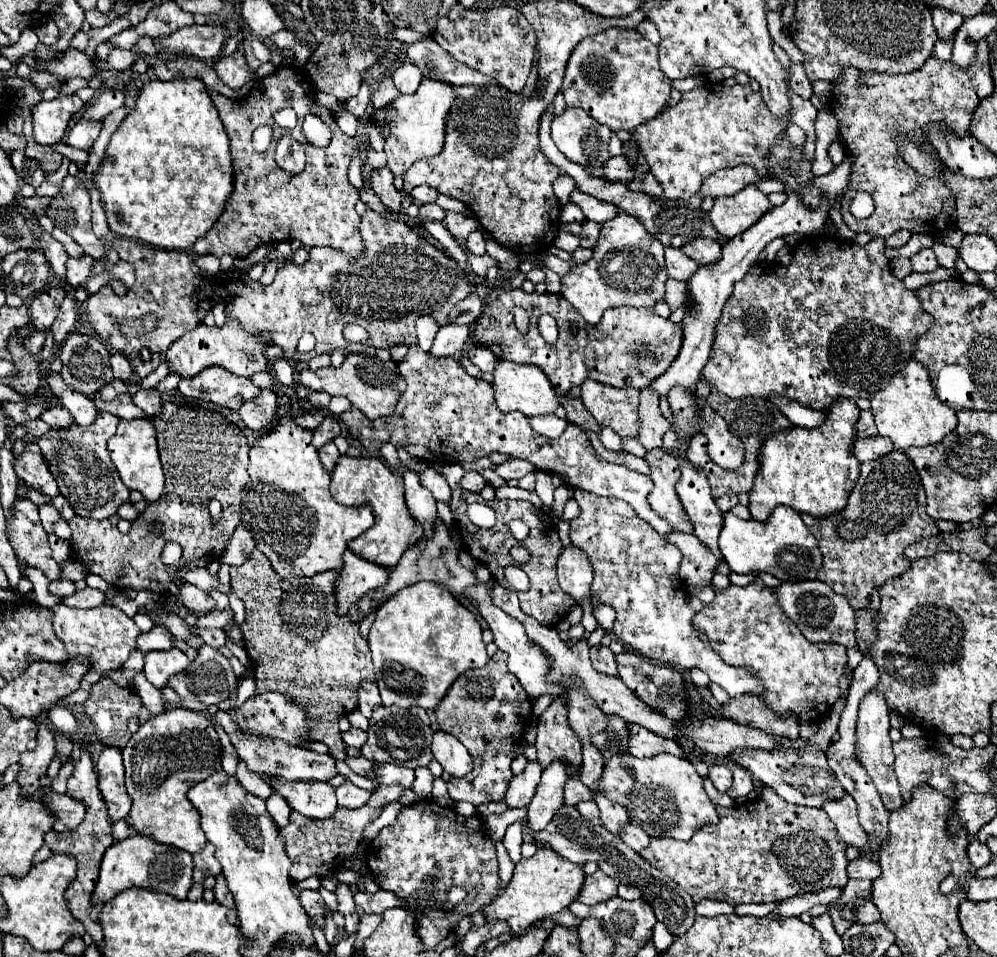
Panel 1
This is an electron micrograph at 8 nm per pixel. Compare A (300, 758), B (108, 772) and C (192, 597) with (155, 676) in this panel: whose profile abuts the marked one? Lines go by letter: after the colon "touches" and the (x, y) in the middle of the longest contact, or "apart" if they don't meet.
A: apart
B: apart
C: apart

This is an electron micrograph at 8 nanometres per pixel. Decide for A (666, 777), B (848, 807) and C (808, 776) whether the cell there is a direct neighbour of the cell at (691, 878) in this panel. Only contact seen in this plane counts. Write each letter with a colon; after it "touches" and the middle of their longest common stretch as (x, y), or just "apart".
A: touches (693, 833)
B: touches (834, 825)
C: touches (787, 801)

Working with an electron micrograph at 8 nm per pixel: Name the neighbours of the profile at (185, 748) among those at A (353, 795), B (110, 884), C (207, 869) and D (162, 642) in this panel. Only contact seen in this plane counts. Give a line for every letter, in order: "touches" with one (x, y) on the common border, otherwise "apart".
A: apart
B: touches (163, 843)
C: touches (200, 850)
D: apart

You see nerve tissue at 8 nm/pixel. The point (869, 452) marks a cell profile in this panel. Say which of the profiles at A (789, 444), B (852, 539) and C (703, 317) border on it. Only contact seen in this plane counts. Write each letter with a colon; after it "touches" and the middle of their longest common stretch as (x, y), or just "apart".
A: touches (853, 453)
B: touches (878, 458)
C: apart

